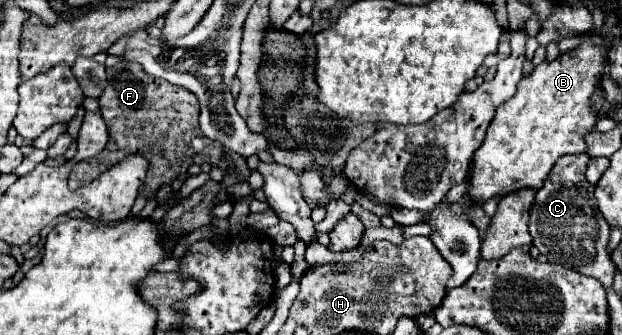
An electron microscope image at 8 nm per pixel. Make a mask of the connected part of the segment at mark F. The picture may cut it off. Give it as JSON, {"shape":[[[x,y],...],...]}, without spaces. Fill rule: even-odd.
{"shape":[[[124,61],[114,67],[106,69],[108,75],[108,87],[104,89],[104,95],[100,97],[100,113],[104,109],[104,121],[110,131],[110,139],[106,145],[106,161],[94,157],[90,161],[76,163],[70,173],[72,187],[84,187],[92,179],[100,175],[100,171],[110,167],[112,163],[118,163],[124,155],[116,153],[142,153],[148,157],[150,167],[146,175],[144,187],[148,189],[148,195],[158,191],[162,185],[176,179],[178,173],[186,173],[190,165],[218,165],[222,171],[226,171],[228,163],[222,161],[222,145],[208,139],[200,127],[198,127],[198,115],[200,115],[200,103],[196,95],[192,95],[184,87],[176,87],[170,83],[164,83],[164,79],[154,79],[148,75],[138,63]]]}

